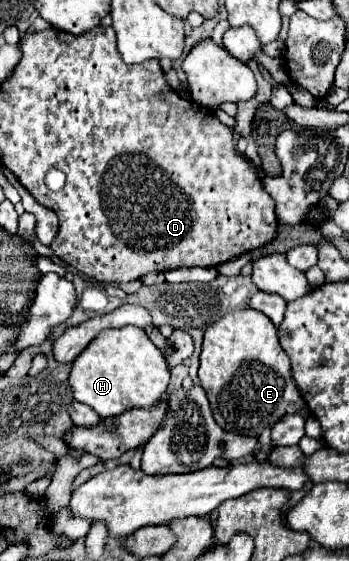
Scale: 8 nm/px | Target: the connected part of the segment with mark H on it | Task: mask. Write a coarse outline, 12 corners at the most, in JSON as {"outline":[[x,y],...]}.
{"outline":[[136,326],[74,360],[74,398],[102,418],[152,408],[170,368]]}

